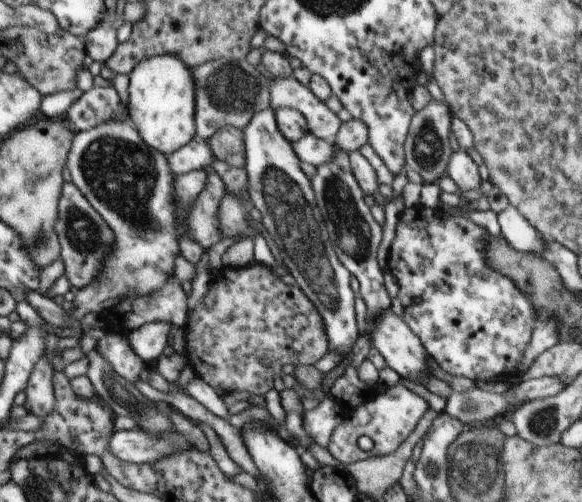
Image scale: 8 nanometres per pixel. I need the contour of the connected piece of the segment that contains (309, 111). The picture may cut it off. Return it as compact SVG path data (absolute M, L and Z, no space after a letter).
M294 77L271 80L271 108L280 107L299 110L306 119L308 130L319 139L334 140L341 119L325 102L314 96L309 87L300 84Z

